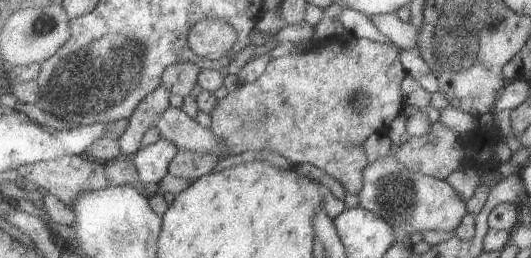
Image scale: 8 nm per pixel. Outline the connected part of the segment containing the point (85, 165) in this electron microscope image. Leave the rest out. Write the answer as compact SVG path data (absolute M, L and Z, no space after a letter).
M67 155L54 161L41 161L18 168L19 176L25 181L31 181L45 191L55 195L62 204L70 209L77 202L78 197L87 191L101 190L112 184L106 172L106 163L89 162L77 155Z

